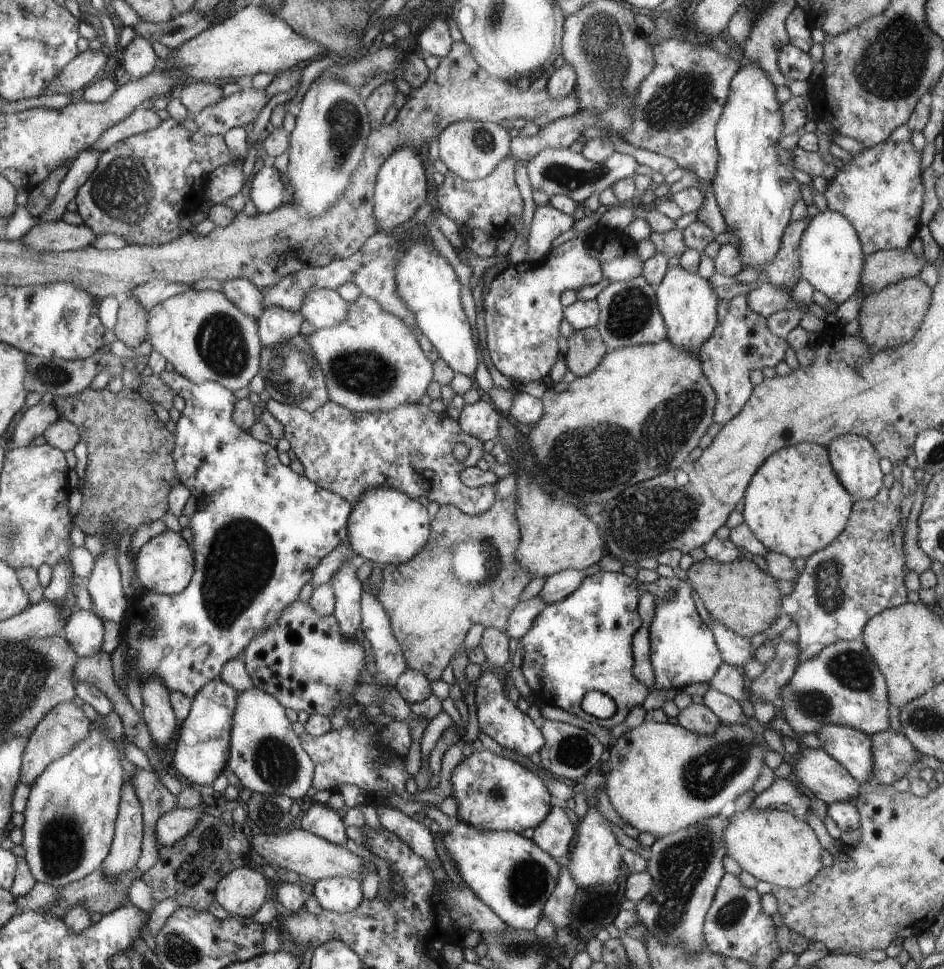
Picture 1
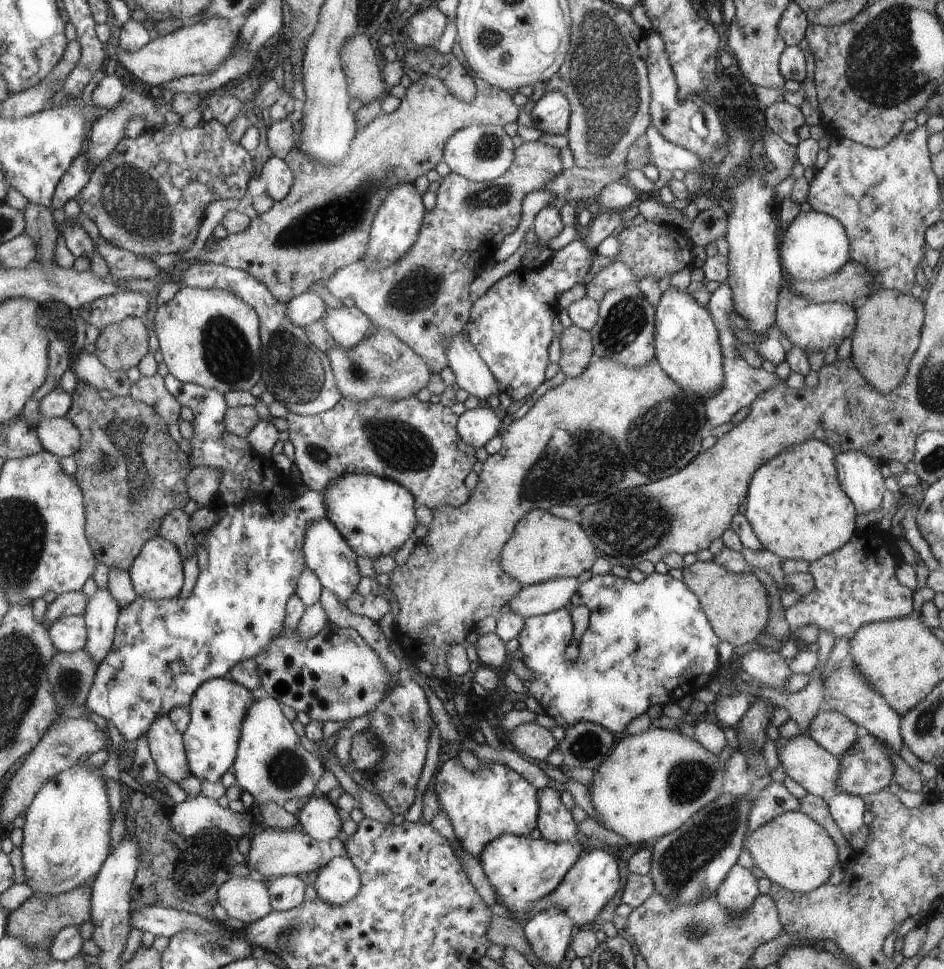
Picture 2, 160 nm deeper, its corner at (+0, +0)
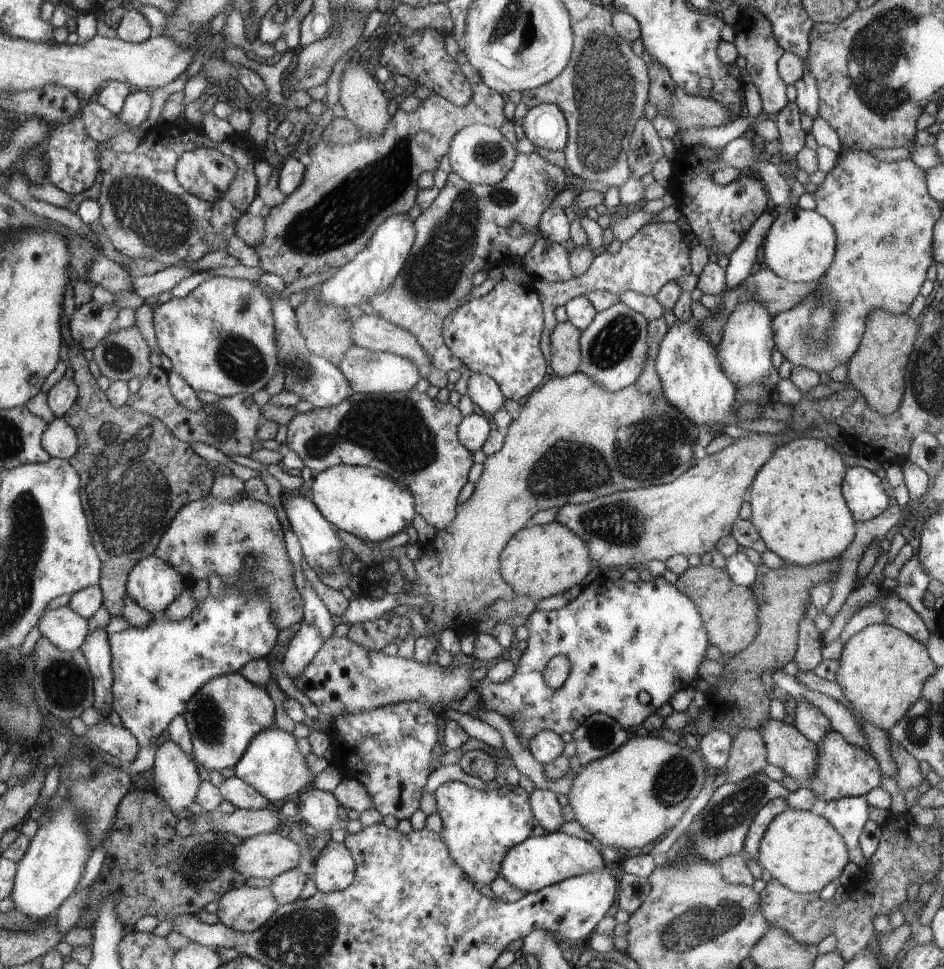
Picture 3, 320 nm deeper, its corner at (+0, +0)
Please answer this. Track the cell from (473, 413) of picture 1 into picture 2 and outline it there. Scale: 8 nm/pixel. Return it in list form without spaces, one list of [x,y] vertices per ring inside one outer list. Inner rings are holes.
[[[479,404],[474,409],[466,409],[458,419],[458,436],[474,448],[485,446],[490,439],[500,434],[500,420],[496,414]]]

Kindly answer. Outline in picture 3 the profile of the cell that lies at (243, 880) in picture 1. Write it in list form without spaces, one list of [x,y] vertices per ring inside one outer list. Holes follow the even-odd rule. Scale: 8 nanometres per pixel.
[[[244,885],[228,891],[218,901],[215,913],[228,928],[251,934],[264,927],[280,906],[270,888],[248,888]]]

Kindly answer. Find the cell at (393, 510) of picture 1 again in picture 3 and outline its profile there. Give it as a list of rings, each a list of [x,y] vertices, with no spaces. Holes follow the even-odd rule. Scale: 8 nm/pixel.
[[[333,466],[315,474],[312,483],[307,486],[312,490],[312,502],[330,524],[362,540],[382,542],[392,538],[400,530],[404,530],[416,516],[415,498],[412,498],[410,489],[372,467]]]

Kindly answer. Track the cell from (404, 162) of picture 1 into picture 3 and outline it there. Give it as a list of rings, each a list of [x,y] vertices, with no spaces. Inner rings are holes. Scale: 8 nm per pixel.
[[[407,214],[391,216],[377,228],[365,250],[358,254],[356,259],[318,286],[321,288],[319,301],[345,308],[351,305],[366,304],[374,295],[388,290],[393,286],[394,279],[404,270],[412,254],[416,236],[416,224],[407,220]]]

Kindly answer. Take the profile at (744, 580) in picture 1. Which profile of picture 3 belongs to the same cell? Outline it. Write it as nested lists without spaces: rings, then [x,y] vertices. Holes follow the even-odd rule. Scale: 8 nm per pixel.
[[[702,564],[699,567],[688,567],[674,586],[692,598],[700,610],[710,642],[722,654],[736,655],[748,648],[756,638],[760,630],[760,606],[757,604],[756,594],[752,589],[732,580],[732,576],[725,569]]]

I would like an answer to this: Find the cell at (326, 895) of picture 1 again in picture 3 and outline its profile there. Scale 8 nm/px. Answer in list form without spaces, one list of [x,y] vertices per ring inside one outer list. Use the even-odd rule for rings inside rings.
[[[328,841],[315,860],[313,881],[325,893],[344,891],[354,880],[354,857],[344,844]]]

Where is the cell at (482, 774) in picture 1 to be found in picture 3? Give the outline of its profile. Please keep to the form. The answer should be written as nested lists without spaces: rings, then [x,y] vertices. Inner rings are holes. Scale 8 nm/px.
[[[448,781],[441,784],[433,795],[437,802],[438,816],[442,819],[440,833],[449,848],[450,858],[457,862],[472,884],[478,888],[485,884],[492,884],[493,880],[501,875],[501,862],[510,847],[520,844],[533,834],[536,818],[533,815],[529,794],[522,790],[520,785],[506,785],[497,790],[483,791],[464,782]]]

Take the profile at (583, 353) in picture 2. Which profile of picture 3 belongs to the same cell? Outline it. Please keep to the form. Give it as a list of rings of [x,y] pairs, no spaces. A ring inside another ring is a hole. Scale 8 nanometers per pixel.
[[[570,321],[557,323],[551,330],[550,366],[554,369],[554,376],[567,377],[579,372],[581,366],[581,334],[582,330],[576,328]]]

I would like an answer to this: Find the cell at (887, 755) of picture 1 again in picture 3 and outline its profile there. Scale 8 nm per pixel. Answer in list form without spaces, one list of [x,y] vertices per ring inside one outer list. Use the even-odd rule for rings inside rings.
[[[832,730],[825,739],[822,739],[819,748],[819,764],[812,778],[805,785],[817,796],[817,800],[830,802],[844,797],[865,796],[880,786],[882,780],[881,768],[878,761],[866,750],[856,745],[851,745],[841,733]]]

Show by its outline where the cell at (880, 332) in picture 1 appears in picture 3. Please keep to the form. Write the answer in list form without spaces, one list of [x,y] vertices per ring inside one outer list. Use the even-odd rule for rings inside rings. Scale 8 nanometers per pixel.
[[[872,309],[866,319],[864,338],[856,354],[846,363],[846,382],[856,386],[856,390],[864,394],[866,404],[882,416],[887,417],[896,412],[904,397],[906,372],[915,350],[919,328],[907,313],[893,315],[882,309]]]

